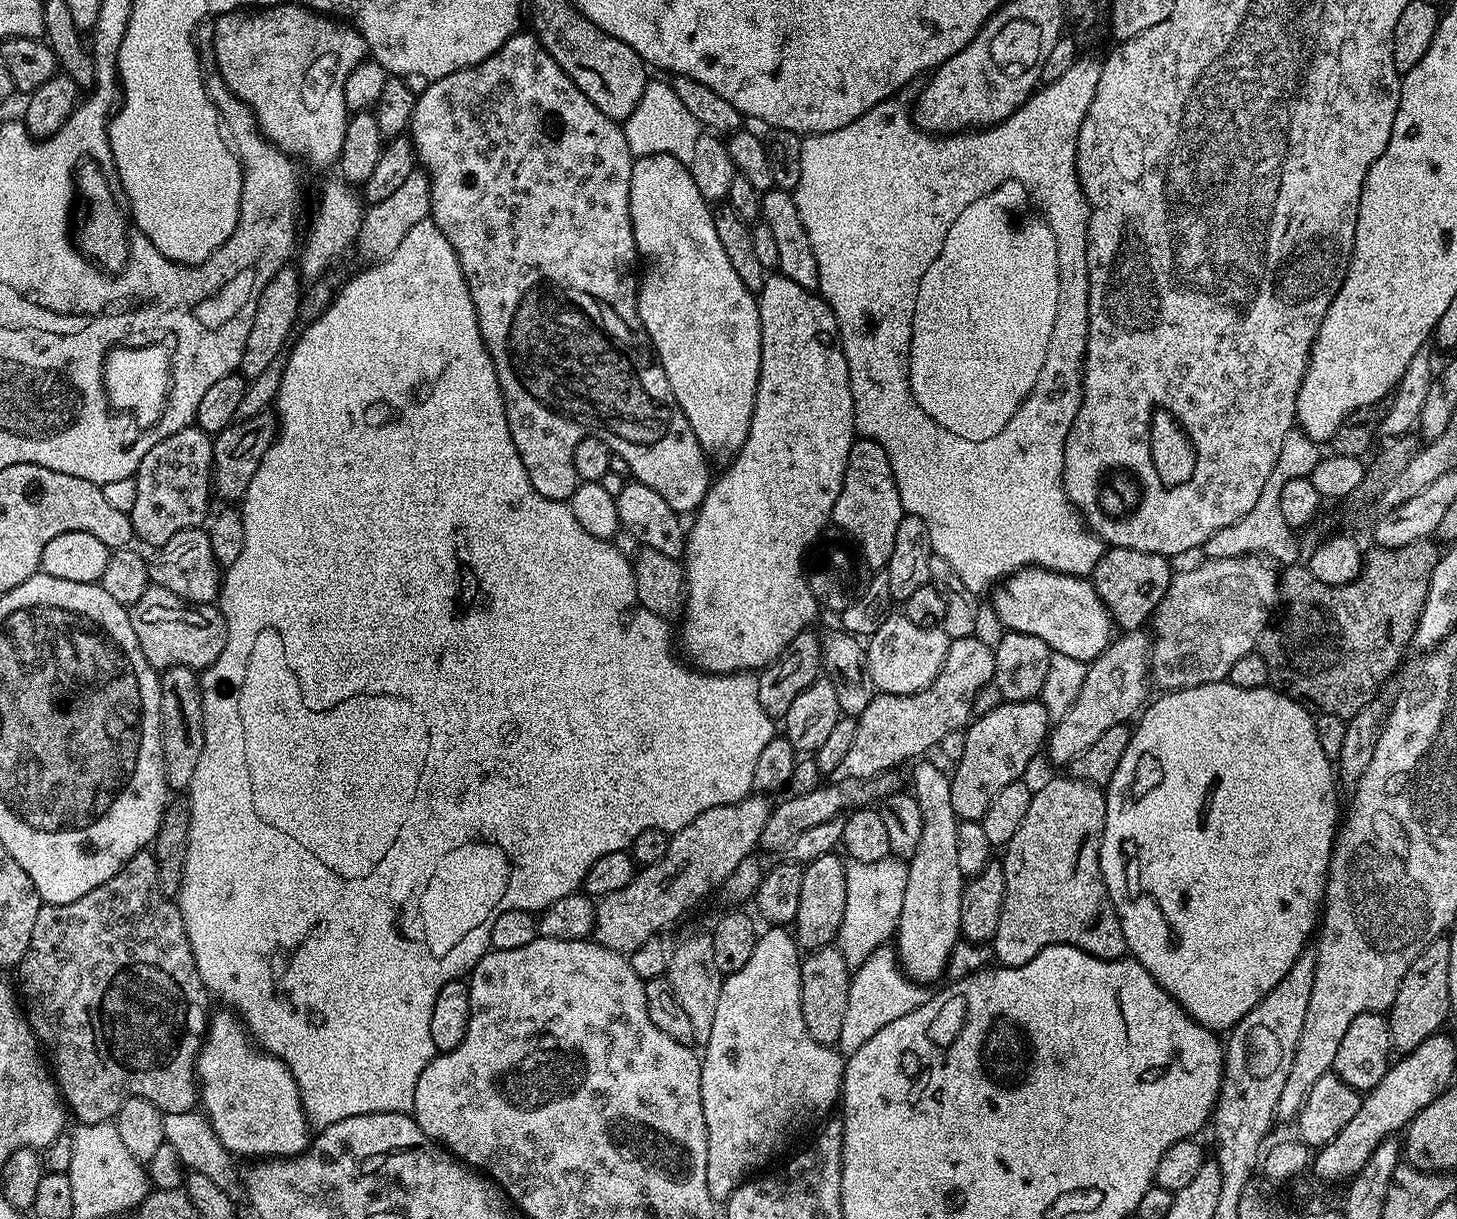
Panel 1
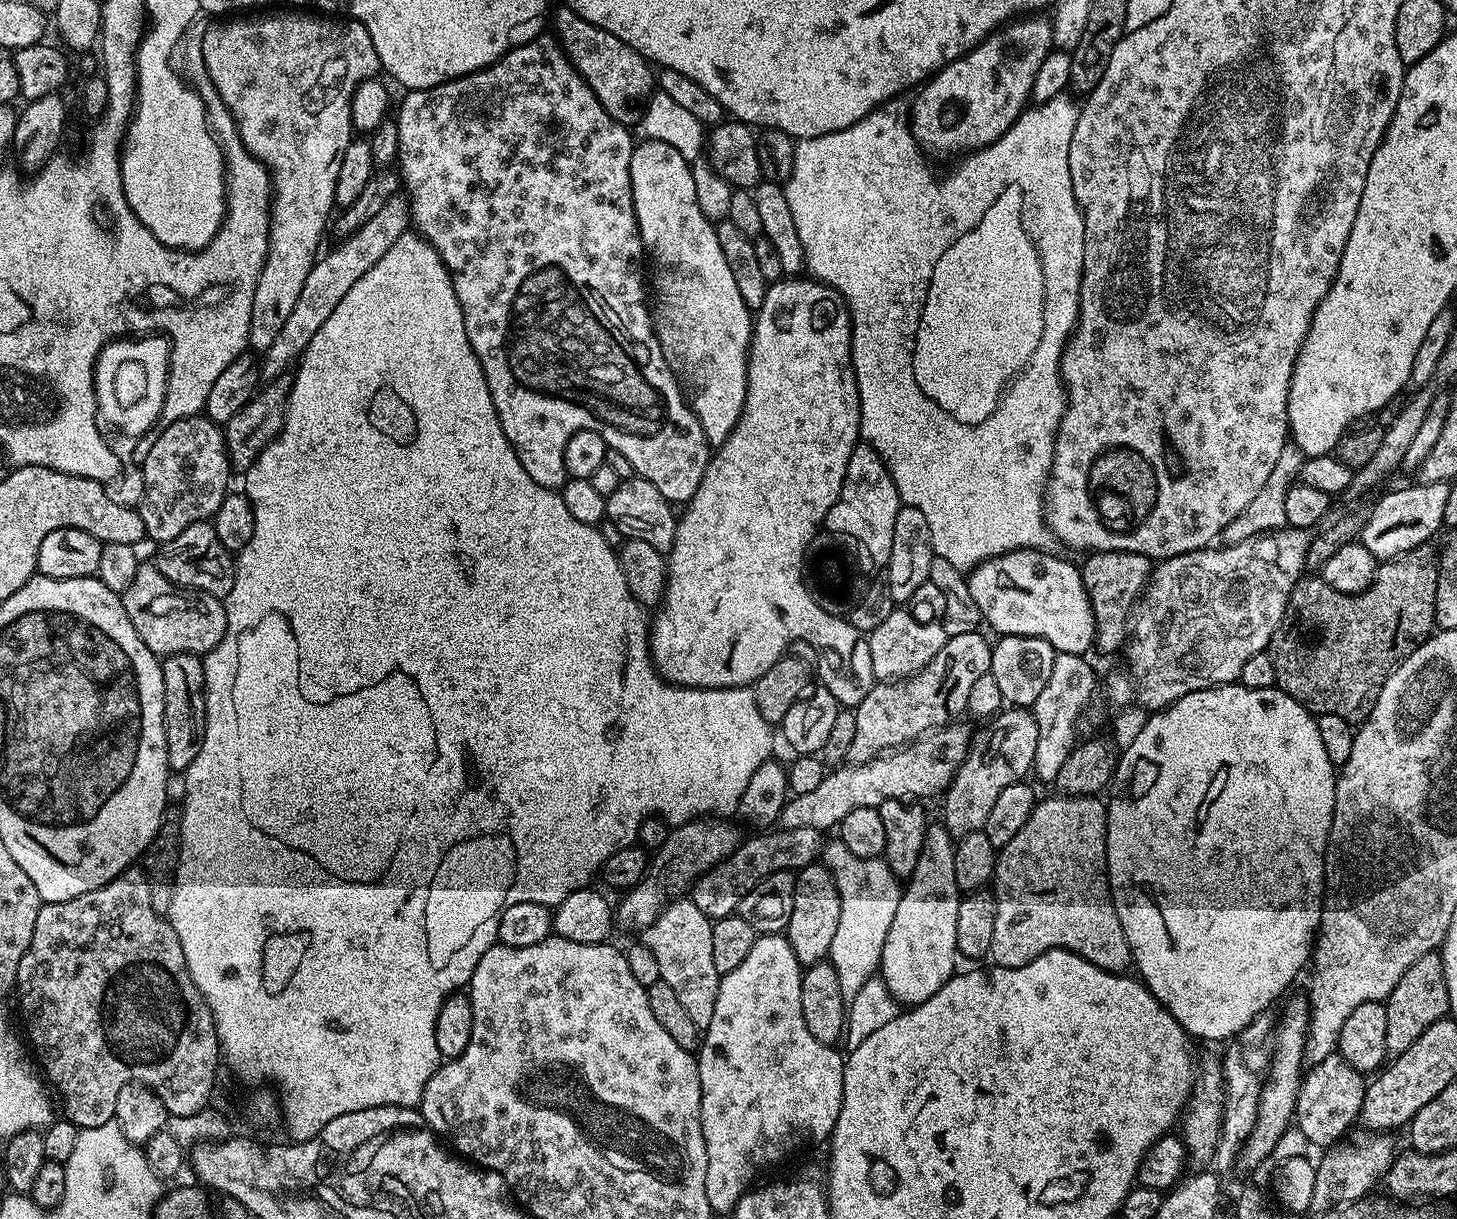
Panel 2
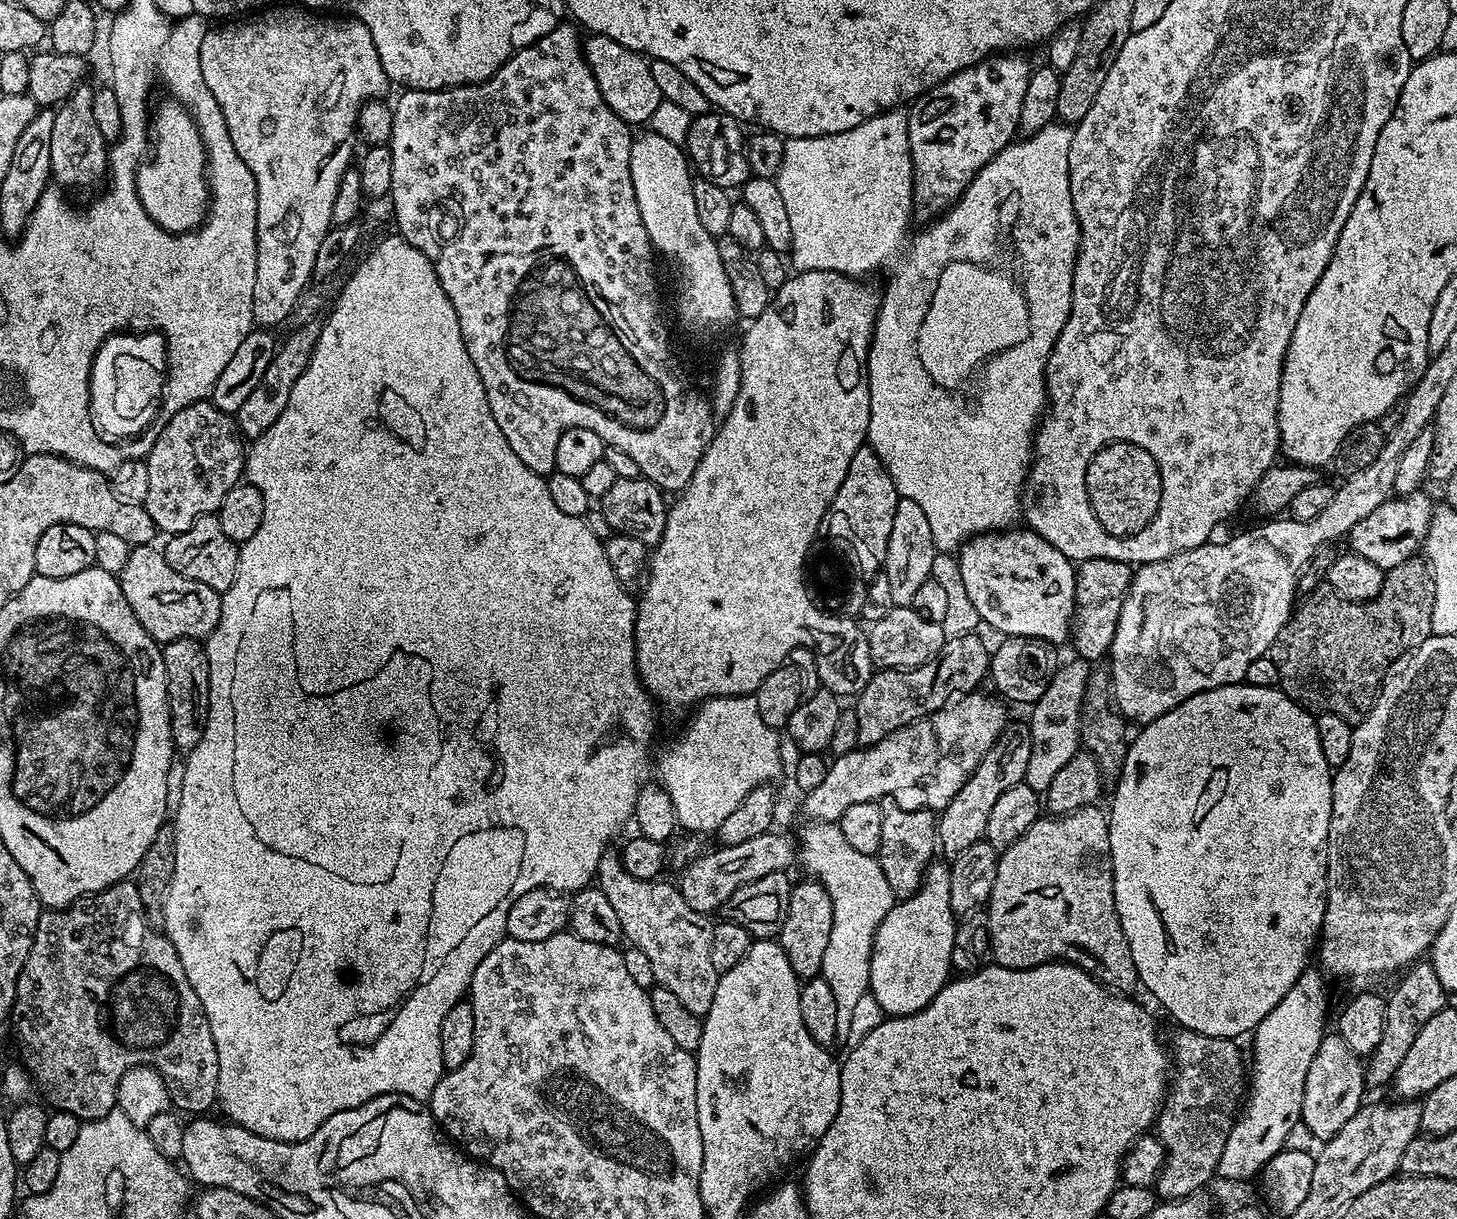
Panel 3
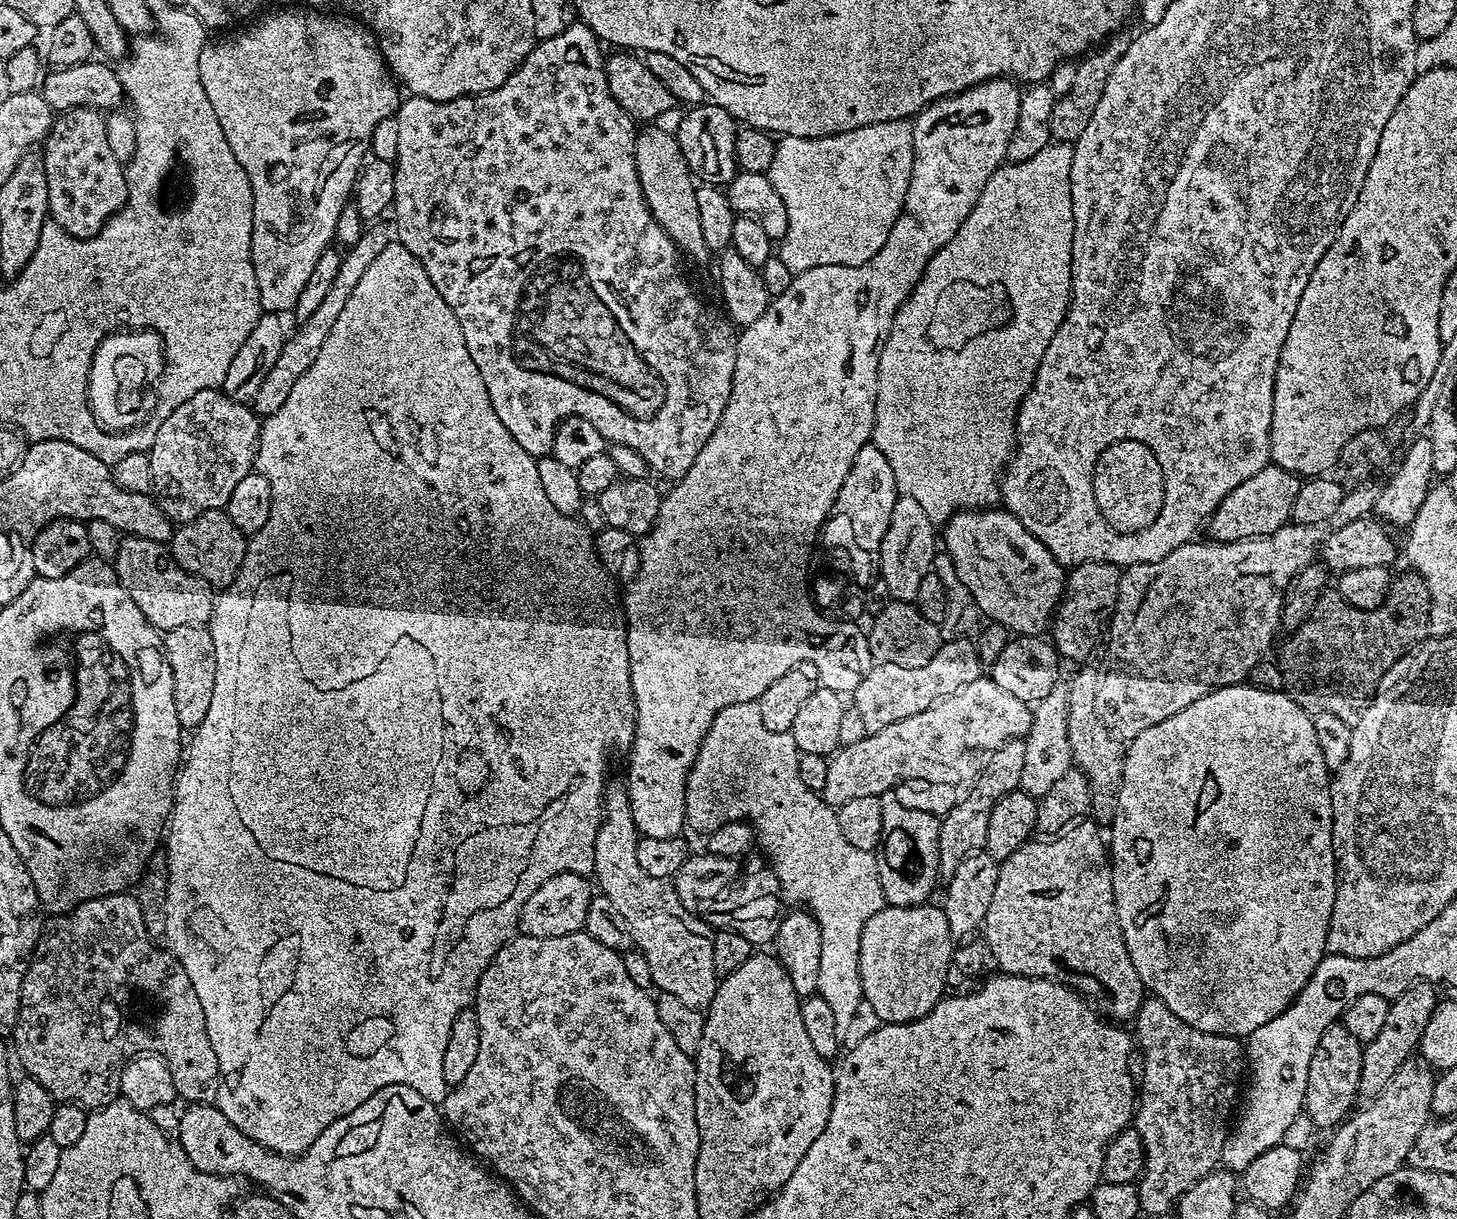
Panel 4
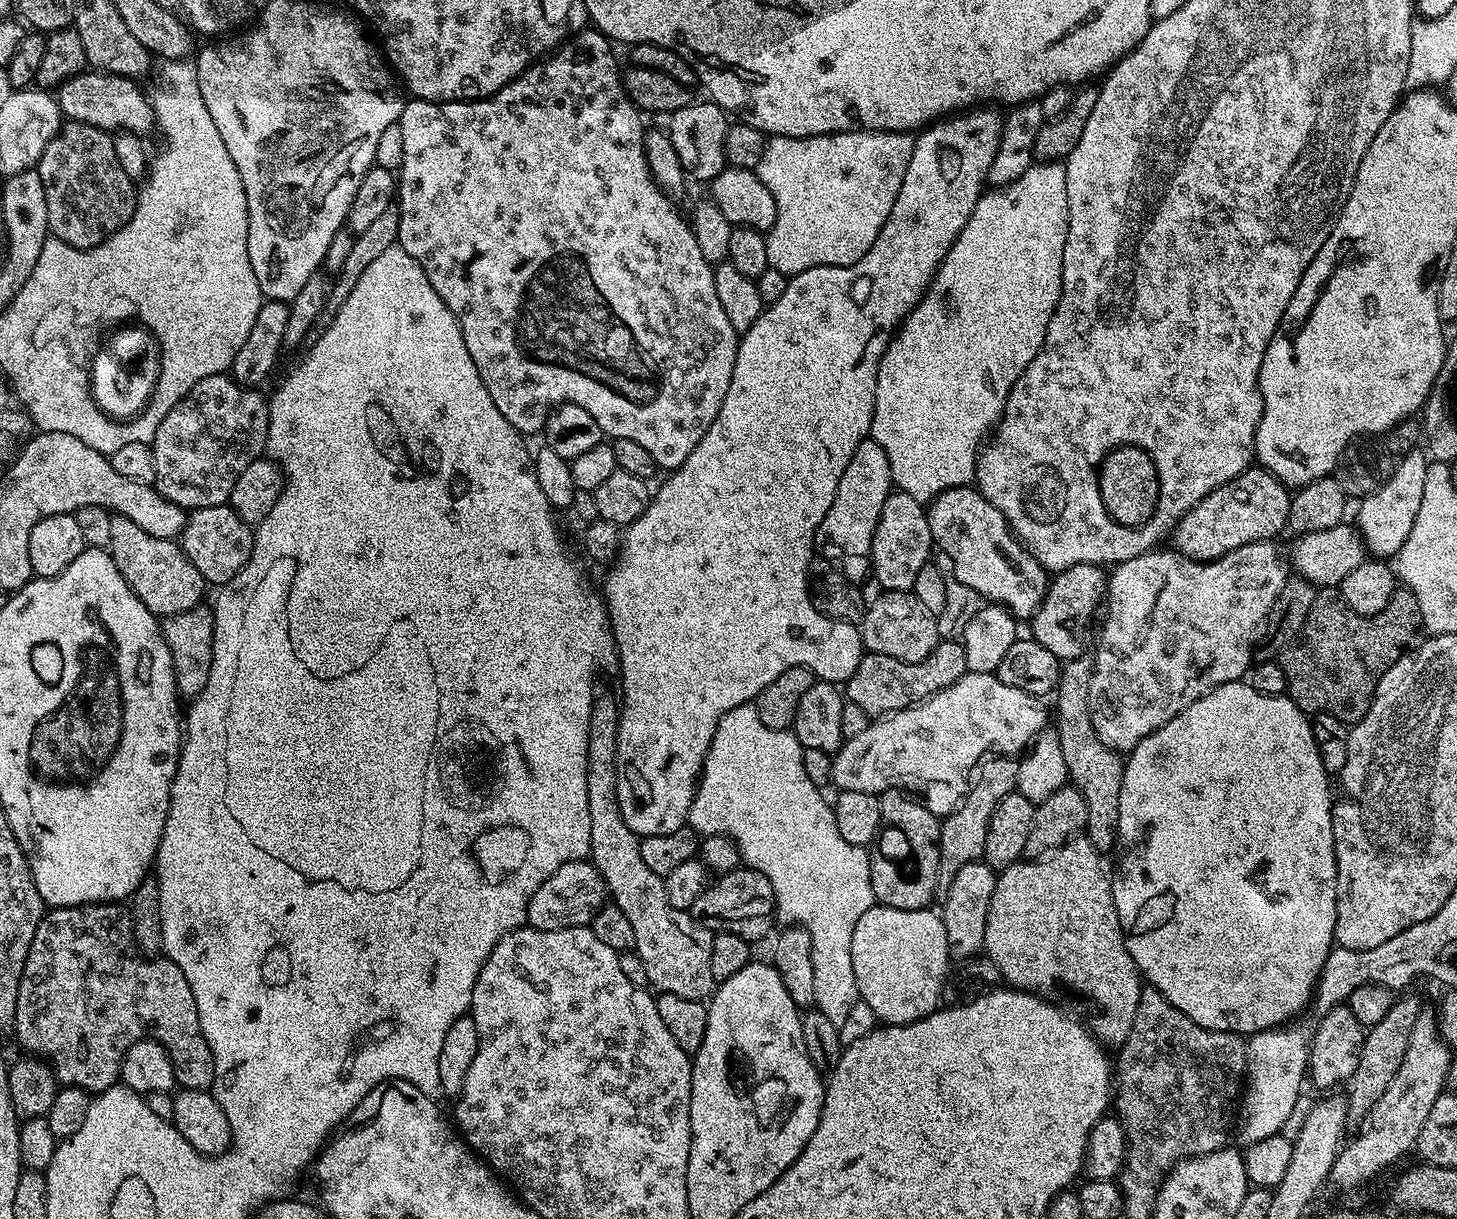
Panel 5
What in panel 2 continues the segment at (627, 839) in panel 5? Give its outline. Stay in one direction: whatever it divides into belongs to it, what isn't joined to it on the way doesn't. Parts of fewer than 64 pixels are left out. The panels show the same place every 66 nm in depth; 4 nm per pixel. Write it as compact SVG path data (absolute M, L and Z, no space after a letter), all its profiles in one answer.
M673 898L660 911L649 928L643 929L642 943L654 954L658 962L660 979L671 986L682 1006L690 1013L694 1026L705 1029L714 1018L714 1002L718 1002L718 986L722 975L714 970L714 953L710 934L712 921L690 898Z

